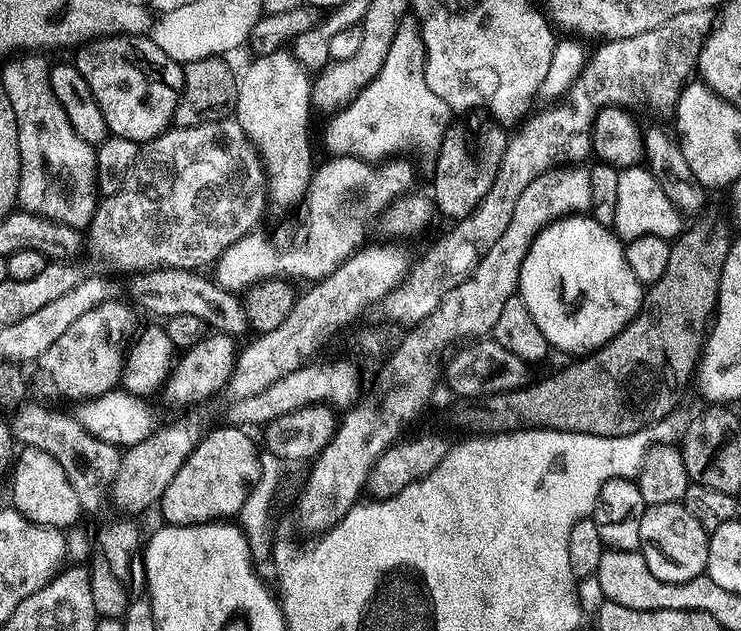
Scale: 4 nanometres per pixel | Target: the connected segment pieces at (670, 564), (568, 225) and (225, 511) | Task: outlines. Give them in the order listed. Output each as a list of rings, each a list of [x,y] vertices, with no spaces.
[[[683,503],[679,504],[663,504],[662,506],[651,506],[644,513],[641,524],[641,542],[639,551],[643,552],[646,558],[646,566],[650,566],[650,574],[654,574],[654,578],[658,578],[662,582],[690,582],[690,578],[698,578],[705,575],[708,566],[708,537],[709,529],[702,526],[702,522],[698,522],[698,518],[694,518],[694,514],[690,514],[690,510],[684,508]]]
[[[577,214],[574,216],[566,216],[563,220],[556,220],[550,226],[546,226],[536,235],[534,242],[530,246],[530,250],[526,254],[526,258],[522,262],[522,270],[520,271],[520,286],[518,294],[526,302],[526,310],[530,310],[530,315],[534,318],[534,323],[538,325],[538,330],[542,330],[542,334],[546,334],[546,342],[553,349],[556,348],[560,352],[576,352],[572,354],[587,354],[601,348],[603,344],[608,344],[620,331],[626,327],[635,316],[638,315],[644,306],[645,285],[638,282],[638,278],[634,278],[630,266],[626,266],[626,254],[624,253],[624,244],[619,236],[616,235],[612,228],[604,228],[592,219],[588,214]]]
[[[225,427],[216,428],[212,433],[209,431],[201,437],[200,444],[174,475],[174,480],[166,486],[165,492],[161,494],[158,508],[164,515],[165,525],[181,528],[191,524],[210,524],[235,517],[242,510],[246,496],[250,494],[251,488],[258,480],[261,453],[256,450],[255,442],[247,436],[248,432],[243,427]]]

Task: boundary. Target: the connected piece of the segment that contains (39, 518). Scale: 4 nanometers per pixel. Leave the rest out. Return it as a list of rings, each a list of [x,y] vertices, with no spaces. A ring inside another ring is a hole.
[[[25,447],[19,456],[15,459],[14,480],[12,482],[12,500],[11,507],[17,512],[21,512],[26,518],[30,518],[30,522],[38,522],[42,526],[50,526],[51,528],[59,528],[68,530],[68,527],[75,522],[76,519],[82,516],[82,511],[79,506],[78,496],[74,494],[74,489],[70,486],[69,479],[66,478],[66,473],[62,470],[62,466],[50,454],[43,450]]]

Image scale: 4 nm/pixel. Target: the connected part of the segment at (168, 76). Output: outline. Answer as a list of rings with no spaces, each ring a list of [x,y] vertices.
[[[101,36],[75,49],[74,63],[86,80],[113,136],[147,142],[168,131],[184,81],[182,65],[144,36]]]

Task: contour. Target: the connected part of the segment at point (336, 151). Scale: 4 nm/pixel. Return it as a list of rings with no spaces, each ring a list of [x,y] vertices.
[[[405,18],[401,20],[398,30],[394,34],[394,40],[390,42],[390,48],[382,62],[381,69],[372,81],[352,97],[343,108],[331,113],[327,117],[328,125],[324,128],[324,144],[329,148],[332,156],[353,156],[359,160],[380,162],[385,158],[397,155],[399,148],[407,144],[421,144],[428,154],[435,153],[439,148],[442,138],[446,134],[450,123],[450,110],[430,86],[426,86],[424,77],[424,43],[420,37],[420,25],[415,19]]]

